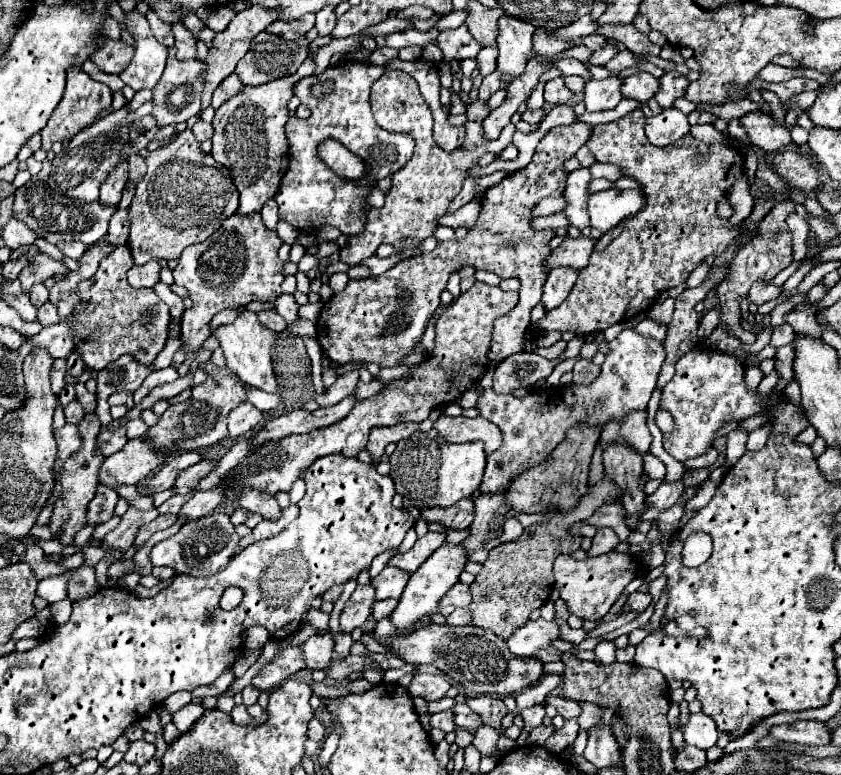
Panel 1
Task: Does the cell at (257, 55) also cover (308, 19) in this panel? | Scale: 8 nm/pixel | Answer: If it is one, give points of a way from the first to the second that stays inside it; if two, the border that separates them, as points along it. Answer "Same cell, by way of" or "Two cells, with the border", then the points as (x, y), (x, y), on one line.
Two cells, with the border (265, 31), (269, 32), (269, 34), (274, 34), (275, 36), (285, 38), (285, 40), (289, 40), (289, 42), (297, 41)

